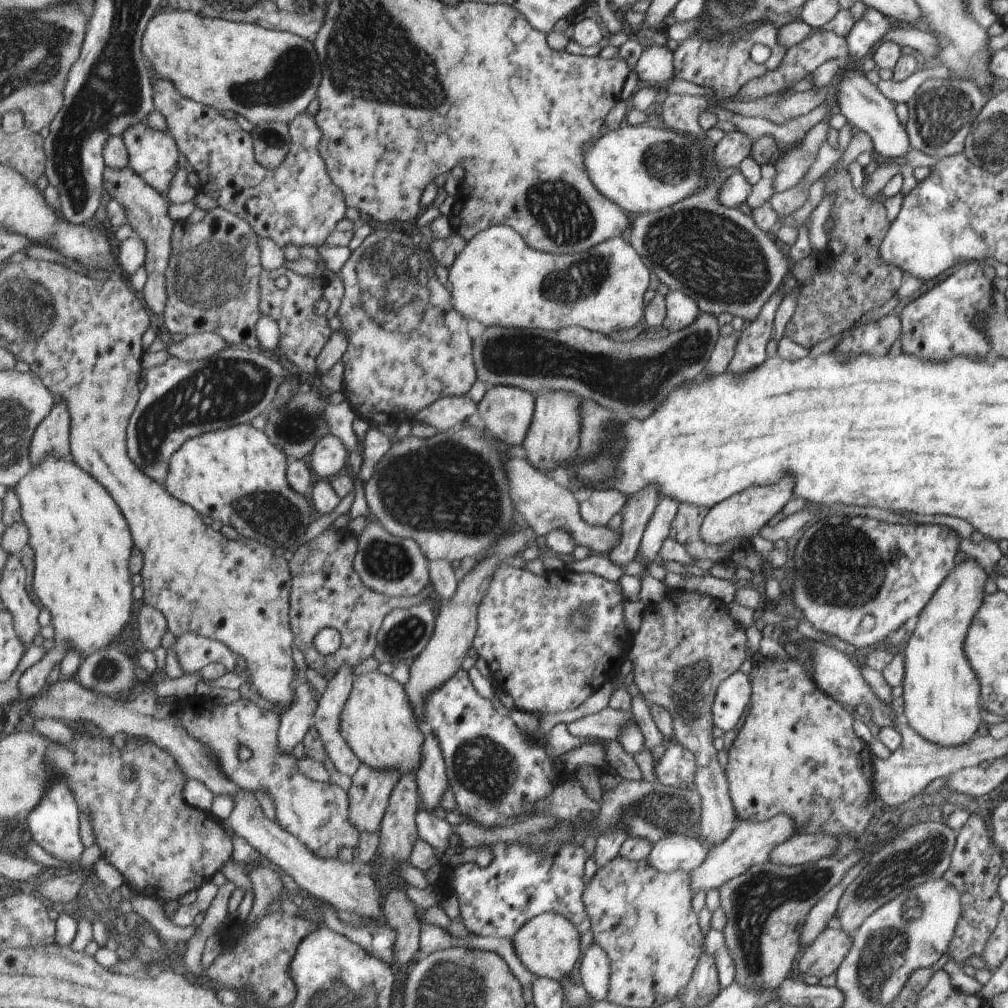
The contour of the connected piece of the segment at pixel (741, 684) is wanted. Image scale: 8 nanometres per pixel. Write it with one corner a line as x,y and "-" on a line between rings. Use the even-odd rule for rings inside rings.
735,671
735,674
731,674
718,685
717,696
711,709
717,728
723,731
731,730
739,722
747,700
750,700
747,677

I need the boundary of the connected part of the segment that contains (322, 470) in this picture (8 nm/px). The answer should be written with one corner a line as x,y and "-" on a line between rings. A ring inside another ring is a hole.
333,434
323,437
308,457
309,465
322,479
332,479
347,467
347,449
344,442

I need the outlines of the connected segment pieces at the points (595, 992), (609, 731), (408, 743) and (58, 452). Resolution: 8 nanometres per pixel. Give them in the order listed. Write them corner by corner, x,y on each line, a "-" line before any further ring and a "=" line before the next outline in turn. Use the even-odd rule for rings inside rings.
595,942
585,948
583,958
579,962
581,986
593,1002
606,998
610,964
604,950
=
605,707
596,714
577,719
566,724
567,732
571,736
579,738
593,737
601,741
616,740
619,730
632,720
629,712
616,711
=
373,669
352,677
351,690
341,711
340,731
360,763
374,769
397,771
399,777
403,773
415,773
423,758
424,728
415,716
413,704
403,696
401,686
391,676
=
62,400
54,406
50,416
45,418
34,432
30,444
30,459
34,466
52,455
63,459
72,454
71,429
69,404

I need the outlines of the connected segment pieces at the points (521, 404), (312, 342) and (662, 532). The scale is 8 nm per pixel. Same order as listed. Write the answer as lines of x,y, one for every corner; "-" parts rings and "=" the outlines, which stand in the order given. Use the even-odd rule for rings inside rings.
495,385
488,387
484,397
476,404
476,410
479,418
485,422
485,430
498,439
499,443
505,443
507,447
519,446
525,440
530,422
533,420
534,399
534,395
529,391
=
289,268
262,270
260,276
260,309
263,315
274,318
281,326
280,348
282,354
298,368
300,372
309,372
315,376
318,370
318,358
326,348
332,331
329,318
315,312
315,304
325,299
327,278
321,275
318,279
309,275
296,274
=
662,496
658,500
650,521
642,532
642,540
639,545
639,562
646,570
644,562
651,562
658,554
661,542
668,536
671,519
675,516
678,502
670,496

